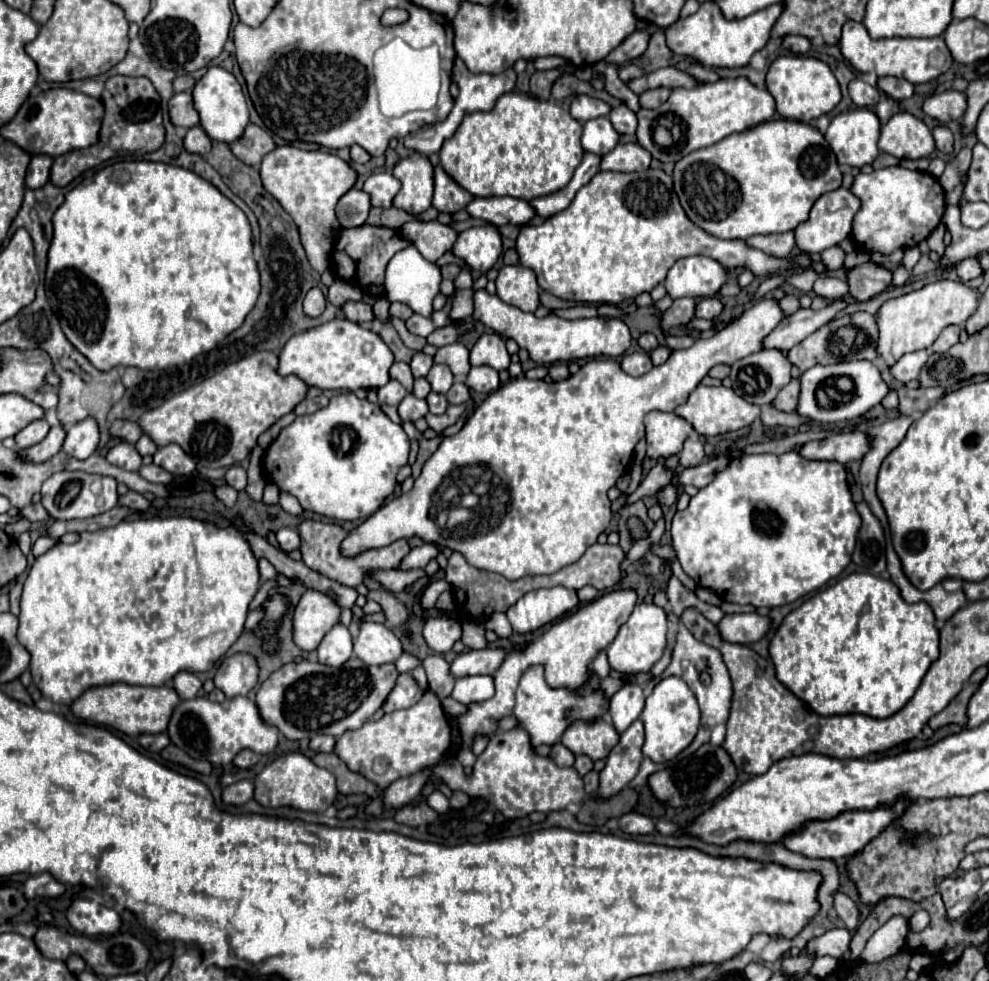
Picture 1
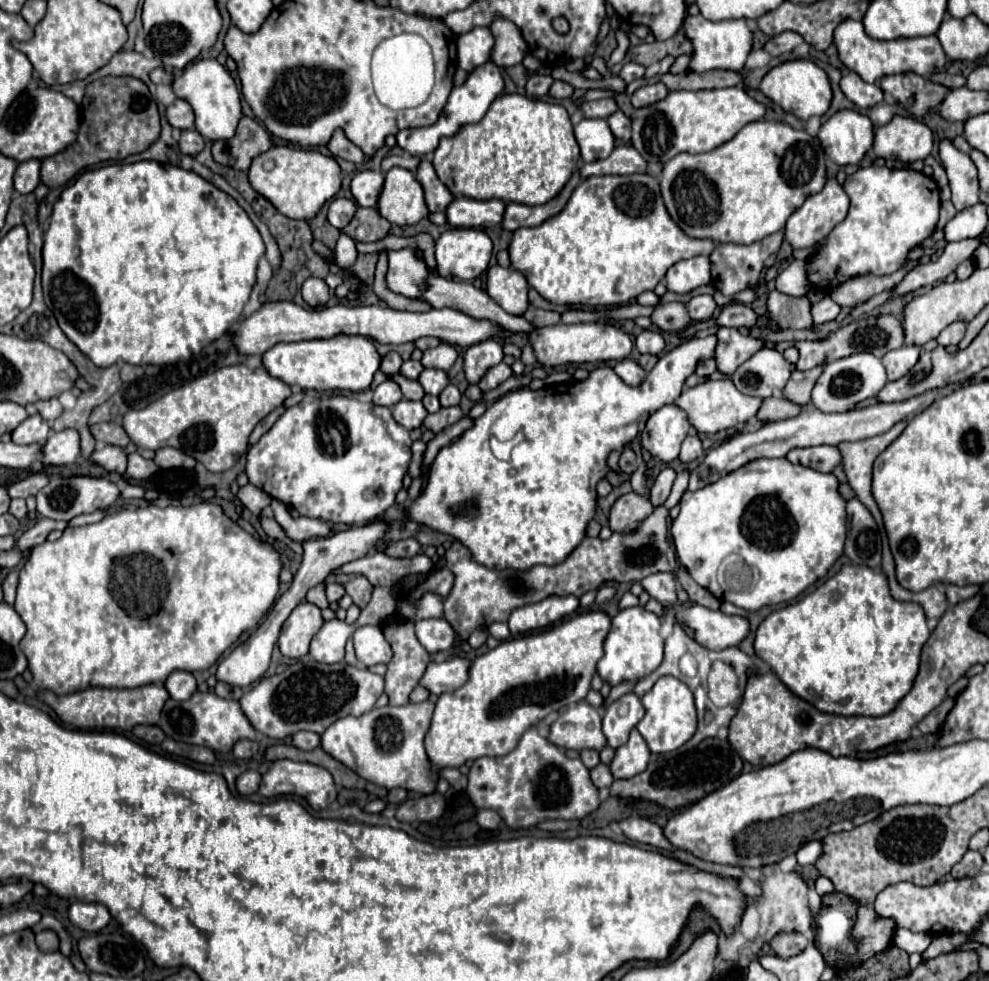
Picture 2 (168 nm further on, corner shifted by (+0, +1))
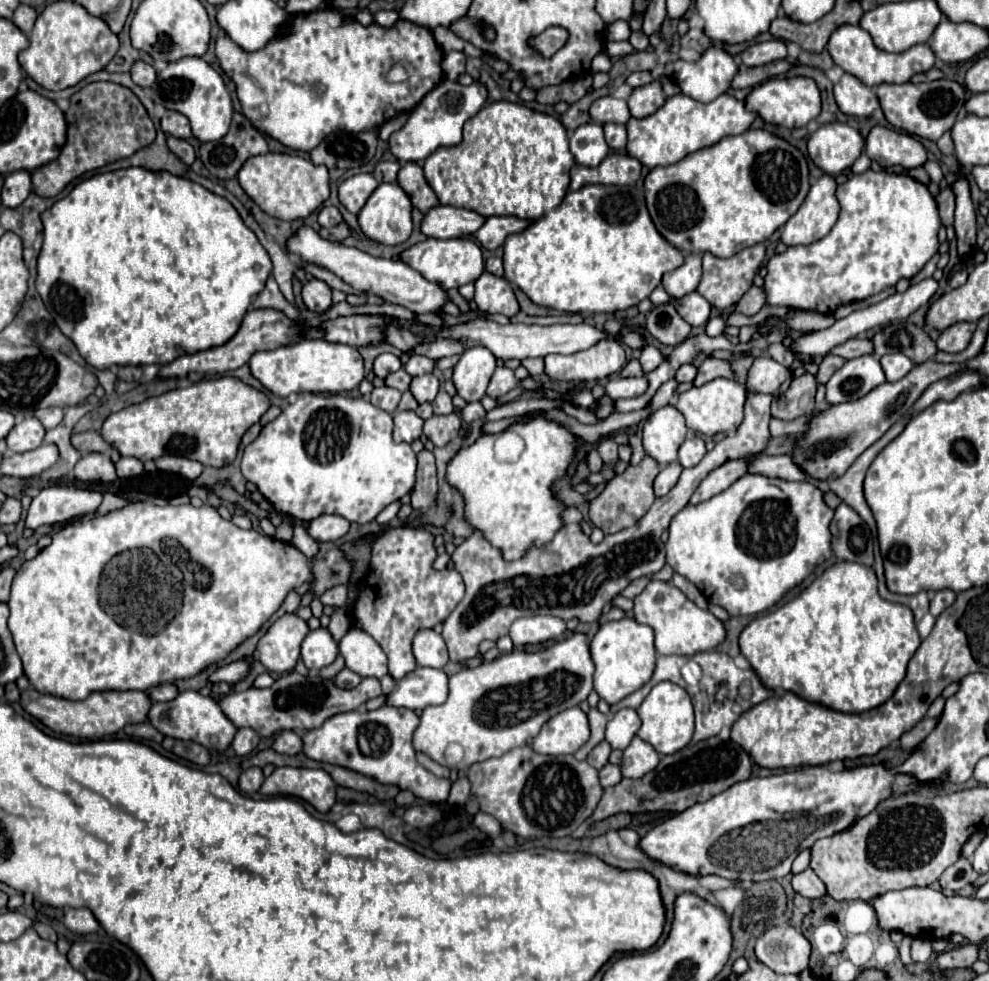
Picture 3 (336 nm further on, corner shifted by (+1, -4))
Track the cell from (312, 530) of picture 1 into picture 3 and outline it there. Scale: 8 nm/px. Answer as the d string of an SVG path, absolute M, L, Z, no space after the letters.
M335 585L335 587L327 589L327 591L319 597L319 601L321 601L323 605L331 605L331 607L345 607L345 603L347 603L347 593L341 593L341 585Z

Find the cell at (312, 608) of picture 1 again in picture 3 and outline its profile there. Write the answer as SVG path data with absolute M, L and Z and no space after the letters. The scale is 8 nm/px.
M295 613L279 617L259 639L255 657L269 673L289 673L299 661L299 649L309 633L307 623Z

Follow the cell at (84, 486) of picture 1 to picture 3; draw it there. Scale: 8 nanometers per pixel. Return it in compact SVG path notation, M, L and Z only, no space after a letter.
M45 487L39 491L37 497L33 497L25 527L37 529L41 525L55 525L55 523L67 523L69 519L93 513L103 495L97 491L83 491L73 487Z

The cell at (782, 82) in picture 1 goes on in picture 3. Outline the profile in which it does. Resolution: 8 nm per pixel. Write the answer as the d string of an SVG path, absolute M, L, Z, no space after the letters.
M775 77L751 89L751 93L745 99L745 109L757 113L765 123L787 127L787 129L797 129L797 127L805 127L811 119L817 119L817 115L821 113L821 95L813 79Z

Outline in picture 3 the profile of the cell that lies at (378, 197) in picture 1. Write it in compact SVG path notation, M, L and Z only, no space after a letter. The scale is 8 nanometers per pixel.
M359 173L353 175L349 179L345 179L339 185L339 201L345 205L347 211L351 211L353 215L359 213L359 209L365 205L365 201L369 199L369 193L373 193L373 189L379 183L375 181L375 177L371 173Z

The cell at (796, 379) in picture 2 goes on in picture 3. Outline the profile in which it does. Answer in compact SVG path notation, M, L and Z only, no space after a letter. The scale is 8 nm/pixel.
M827 355L821 363L819 363L819 373L817 373L817 381L819 383L827 383L829 377L841 367L845 365L845 359L843 357L837 357L837 355Z

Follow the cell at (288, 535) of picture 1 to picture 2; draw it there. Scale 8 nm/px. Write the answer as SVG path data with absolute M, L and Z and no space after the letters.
M272 500L270 506L274 510L276 522L292 542L302 544L310 538L326 538L332 534L330 522L316 520L316 518L292 518L286 510L286 504L282 504L280 500Z

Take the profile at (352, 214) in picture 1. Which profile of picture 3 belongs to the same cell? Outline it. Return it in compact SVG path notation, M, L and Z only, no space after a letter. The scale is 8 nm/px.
M329 205L329 207L323 207L323 209L319 211L317 221L319 221L321 227L335 227L335 225L339 225L339 223L343 221L343 217L341 217L341 213L339 213L337 207Z

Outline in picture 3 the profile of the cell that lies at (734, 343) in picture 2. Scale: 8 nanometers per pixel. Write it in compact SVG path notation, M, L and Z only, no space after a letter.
M707 357L699 367L697 367L697 377L693 381L693 385L705 385L717 377L727 377L733 379L733 373L729 369L729 363L725 359L715 359L715 357Z

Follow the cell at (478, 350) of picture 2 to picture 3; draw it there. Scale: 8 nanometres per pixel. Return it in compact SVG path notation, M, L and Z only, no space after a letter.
M469 347L453 367L453 383L457 395L467 403L485 397L489 379L495 371L495 357L485 347Z

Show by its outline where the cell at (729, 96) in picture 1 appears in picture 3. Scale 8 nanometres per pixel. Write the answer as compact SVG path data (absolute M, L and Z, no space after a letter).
M727 93L719 95L711 103L701 103L687 95L673 95L665 101L665 105L657 113L643 119L635 119L635 117L629 119L627 153L631 157L637 157L637 161L641 161L641 165L649 169L659 165L673 165L693 151L715 145L723 137L739 135L747 131L755 117L757 117L755 113L745 109L743 101L737 101Z

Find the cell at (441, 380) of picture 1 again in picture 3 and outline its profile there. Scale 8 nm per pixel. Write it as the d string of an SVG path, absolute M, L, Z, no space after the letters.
M427 373L427 375L421 375L421 377L415 377L409 385L409 391L413 393L413 397L419 401L419 403L425 403L425 401L433 401L437 391L439 391L441 383L437 381L435 375Z

